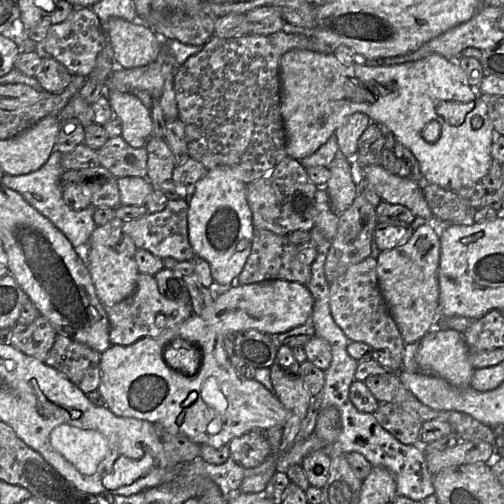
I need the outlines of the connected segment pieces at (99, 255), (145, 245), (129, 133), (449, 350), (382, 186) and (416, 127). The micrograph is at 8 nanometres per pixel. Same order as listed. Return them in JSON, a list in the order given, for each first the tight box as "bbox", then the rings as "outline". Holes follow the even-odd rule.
[{"bbox":[86,247,139,305],"outline":[[[86,247],[86,265],[100,302],[105,305],[117,304],[133,294],[137,286],[139,270],[134,257],[117,252],[112,247]]]},{"bbox":[122,199,196,262],"outline":[[[169,199],[162,211],[124,222],[122,233],[133,240],[137,249],[147,250],[158,258],[172,257],[178,262],[193,260],[196,256],[189,242],[187,214],[188,200]]]},{"bbox":[106,89,152,148],"outline":[[[106,89],[114,116],[121,121],[121,136],[133,148],[144,147],[152,133],[150,110],[132,93]]]},{"bbox":[416,328,474,387],"outline":[[[435,328],[420,341],[416,353],[416,362],[421,373],[440,377],[456,387],[468,387],[474,368],[468,359],[468,347],[460,332],[449,328]]]},{"bbox":[361,165,434,221],"outline":[[[382,165],[367,166],[361,170],[361,174],[374,186],[382,201],[404,205],[416,217],[428,221],[434,217],[417,182],[394,175]]]},{"bbox":[280,49,497,192],"outline":[[[293,49],[283,54],[280,58],[280,82],[281,82],[281,116],[287,137],[286,153],[288,157],[301,160],[315,153],[323,144],[325,144],[328,141],[328,139],[333,134],[335,134],[336,129],[344,123],[347,117],[349,117],[354,113],[361,112],[368,115],[372,122],[375,122],[377,124],[383,124],[391,130],[391,132],[394,134],[396,138],[396,141],[403,144],[414,154],[414,156],[419,162],[420,170],[423,176],[430,184],[436,184],[443,189],[457,192],[462,188],[470,187],[475,185],[476,183],[479,183],[480,180],[488,173],[490,169],[491,163],[493,161],[493,158],[491,156],[492,144],[497,135],[494,132],[493,125],[488,114],[487,106],[480,98],[479,91],[469,84],[464,71],[455,60],[449,60],[439,54],[432,54],[417,61],[406,62],[398,65],[367,66],[365,64],[359,64],[356,62],[352,64],[344,64],[338,60],[338,58],[335,56],[334,53],[319,53],[307,49]],[[445,101],[454,101],[462,103],[475,101],[476,104],[474,109],[469,114],[467,114],[462,124],[455,126],[449,124],[443,117],[437,114],[438,105],[441,102]],[[474,117],[480,117],[482,119],[482,125],[479,129],[473,128],[471,120]],[[434,121],[439,123],[440,125],[440,136],[436,142],[431,143],[430,141],[427,141],[425,139],[424,131],[427,128],[427,126]]]}]

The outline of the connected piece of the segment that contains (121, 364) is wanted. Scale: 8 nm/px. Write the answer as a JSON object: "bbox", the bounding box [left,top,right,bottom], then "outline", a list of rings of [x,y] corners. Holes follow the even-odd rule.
{"bbox":[97,279,312,449],"outline":[[[276,279],[231,287],[214,300],[209,317],[192,314],[158,337],[144,337],[128,346],[112,344],[100,354],[101,378],[97,391],[106,401],[110,411],[117,416],[146,420],[170,434],[183,435],[199,445],[210,445],[217,449],[247,432],[264,432],[275,426],[283,426],[288,415],[285,407],[275,393],[270,392],[263,384],[237,373],[225,353],[223,338],[228,333],[243,330],[258,330],[266,334],[286,332],[308,321],[312,308],[311,292],[304,284],[298,282]],[[177,339],[194,343],[201,352],[200,366],[194,374],[189,374],[190,371],[182,359],[168,353],[174,345],[173,341]]]}

